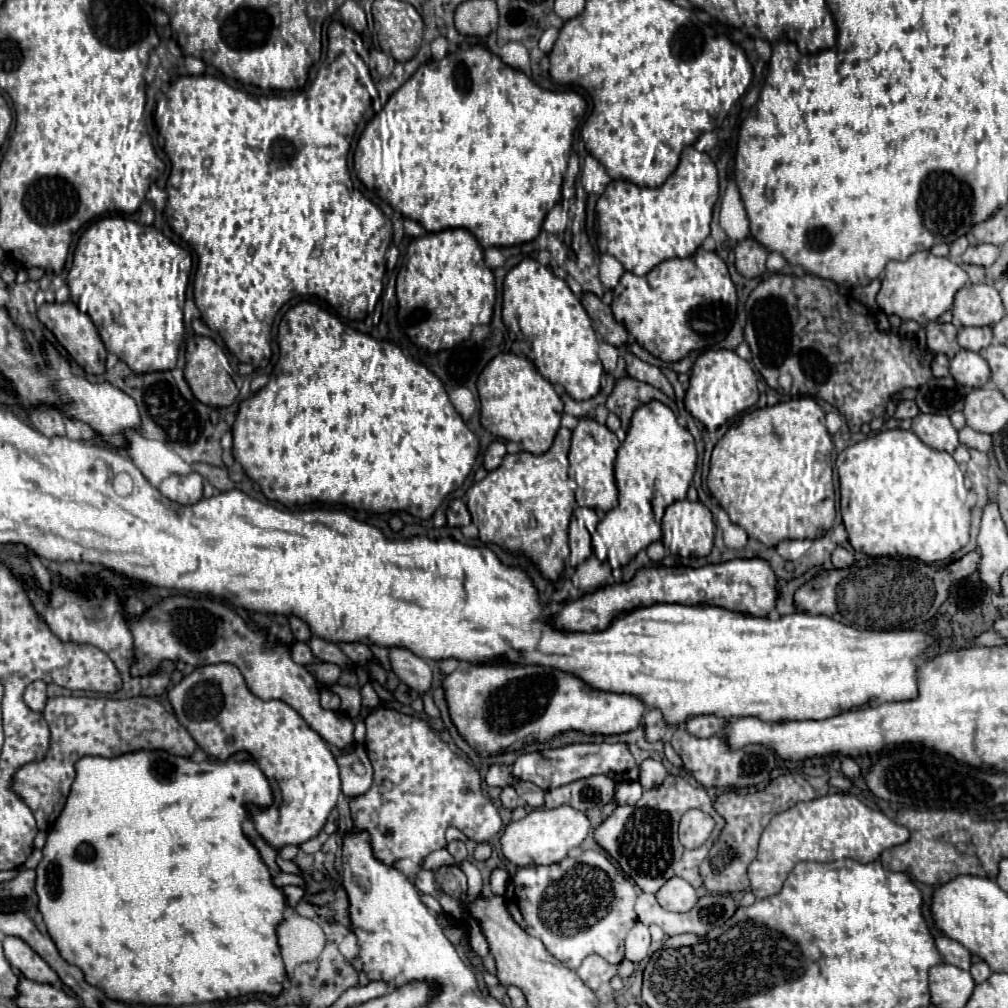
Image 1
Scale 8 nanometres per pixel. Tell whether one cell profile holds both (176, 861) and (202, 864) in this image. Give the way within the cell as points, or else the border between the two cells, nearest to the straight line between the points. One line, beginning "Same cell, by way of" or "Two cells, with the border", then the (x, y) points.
Same cell, by way of (190, 856)

